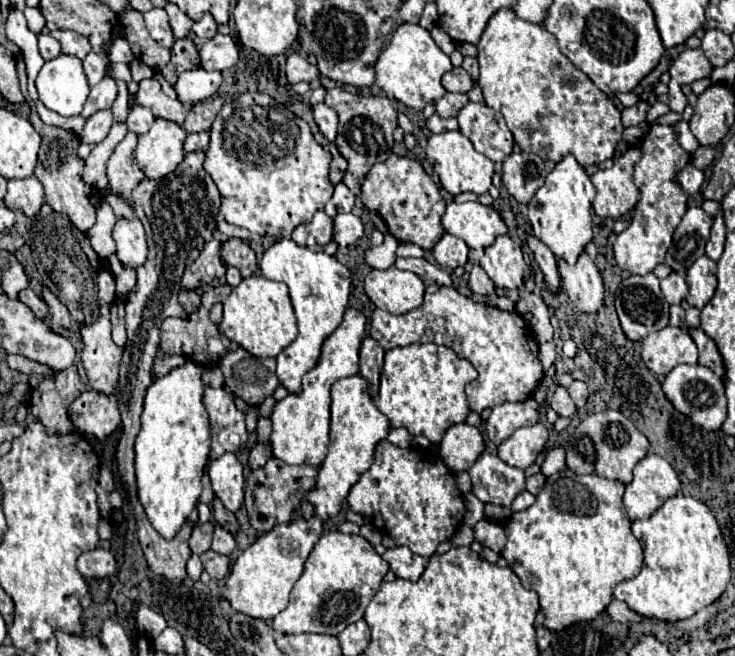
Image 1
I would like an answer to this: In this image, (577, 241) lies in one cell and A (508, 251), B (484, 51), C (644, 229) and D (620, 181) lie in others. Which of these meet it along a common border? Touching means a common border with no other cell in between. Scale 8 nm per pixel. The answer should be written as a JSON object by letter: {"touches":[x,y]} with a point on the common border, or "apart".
{"A":"apart","B":{"touches":[574,157]},"C":"apart","D":{"touches":[595,193]}}

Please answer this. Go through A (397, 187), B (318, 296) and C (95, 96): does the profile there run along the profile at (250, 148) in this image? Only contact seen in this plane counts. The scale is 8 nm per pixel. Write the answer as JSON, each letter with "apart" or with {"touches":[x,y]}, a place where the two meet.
{"A":"apart","B":{"touches":[282,237]},"C":"apart"}

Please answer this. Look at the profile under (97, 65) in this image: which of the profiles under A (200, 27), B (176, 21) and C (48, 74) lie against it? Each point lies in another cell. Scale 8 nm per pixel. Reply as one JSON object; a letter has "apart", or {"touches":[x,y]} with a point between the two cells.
{"A":"apart","B":"apart","C":{"touches":[85,74]}}

